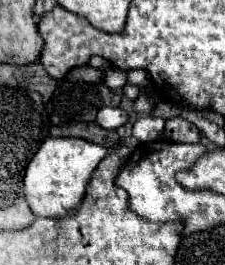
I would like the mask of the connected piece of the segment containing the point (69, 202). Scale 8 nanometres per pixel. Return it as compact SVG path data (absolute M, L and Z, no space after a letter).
M48 138L38 148L38 154L34 154L24 174L24 198L34 216L64 218L66 214L74 214L74 210L78 210L84 200L92 172L108 152L108 148L82 138Z

